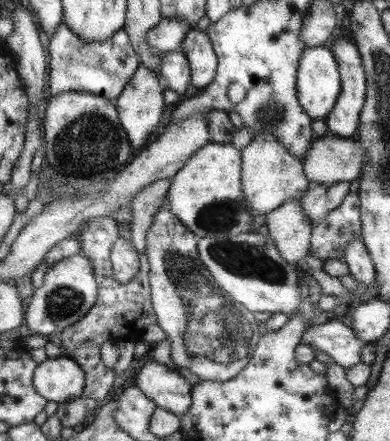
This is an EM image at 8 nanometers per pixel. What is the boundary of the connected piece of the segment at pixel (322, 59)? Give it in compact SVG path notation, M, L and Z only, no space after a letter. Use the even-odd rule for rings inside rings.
M330 45L308 47L298 72L297 90L301 105L313 120L326 120L341 96L343 83L339 62Z

